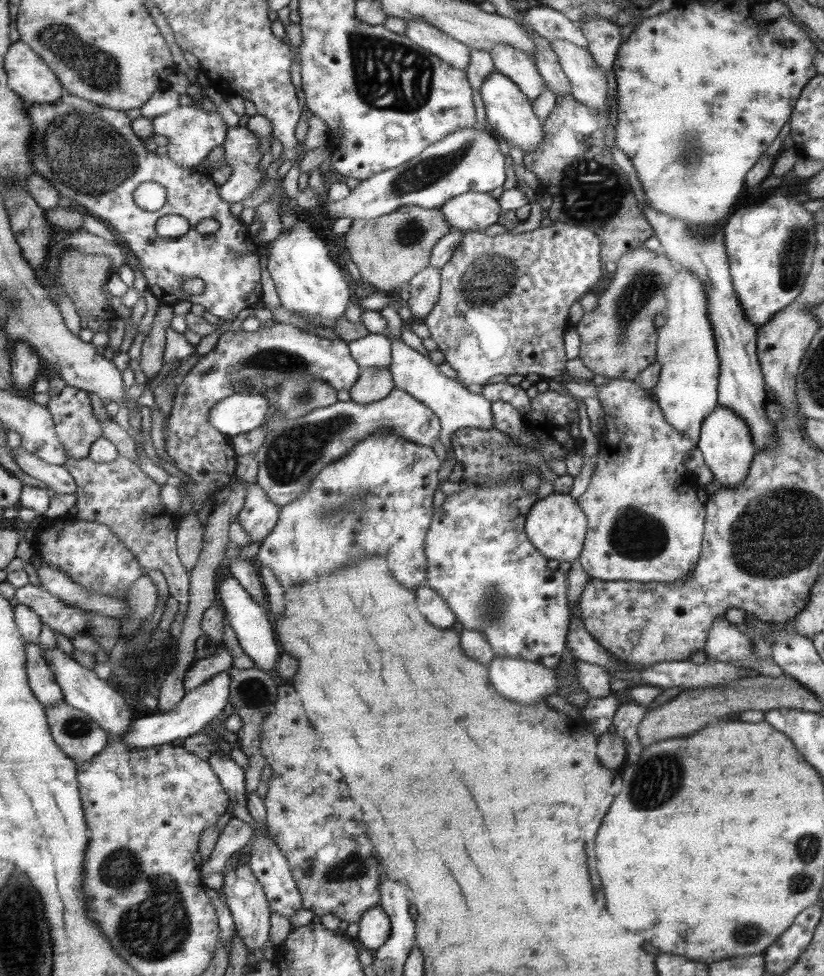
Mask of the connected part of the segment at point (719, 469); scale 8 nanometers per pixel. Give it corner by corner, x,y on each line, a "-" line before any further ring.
717,404
712,413
705,416
704,422
701,422
696,448
701,451
705,466
709,468
712,478
717,480
720,488
733,488
741,484
757,452
745,420
739,418
731,410
721,407
720,404

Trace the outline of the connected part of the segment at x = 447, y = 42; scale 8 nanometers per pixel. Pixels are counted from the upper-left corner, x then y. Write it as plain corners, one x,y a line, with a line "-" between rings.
413,19
406,22
404,35
417,43
417,46
443,59
449,66
462,72
466,71
471,49
445,34
444,31
440,31
431,24

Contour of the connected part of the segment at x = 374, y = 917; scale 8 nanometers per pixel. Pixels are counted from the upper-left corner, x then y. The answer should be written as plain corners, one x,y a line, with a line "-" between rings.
380,906
368,909
357,924
356,938
367,951
383,945
391,933
391,919

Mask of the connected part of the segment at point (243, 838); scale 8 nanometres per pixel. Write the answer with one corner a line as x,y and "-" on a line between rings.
237,818
229,819
217,836
208,860
201,865
201,878
207,878
209,873
222,872
229,857
243,847
252,834
251,827
247,823

